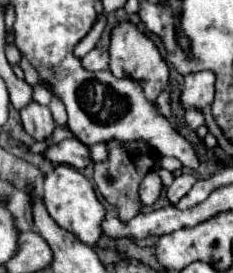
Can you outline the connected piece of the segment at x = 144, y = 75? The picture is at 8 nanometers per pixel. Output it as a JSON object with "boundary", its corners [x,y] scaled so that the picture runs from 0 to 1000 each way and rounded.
{"boundary":[[[532,81],[489,103],[464,190],[472,190],[481,271],[506,286],[549,278],[549,286],[592,293],[627,337],[627,359],[644,374],[670,374],[670,352],[721,315],[721,242],[695,220],[670,161],[644,139],[627,139],[609,117],[592,117],[592,103],[567,81]]]}

